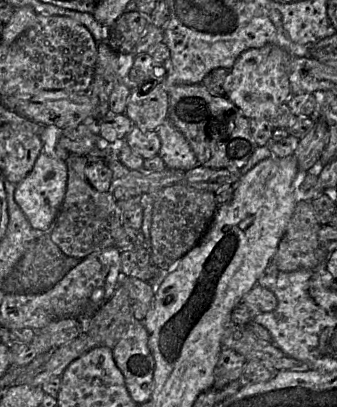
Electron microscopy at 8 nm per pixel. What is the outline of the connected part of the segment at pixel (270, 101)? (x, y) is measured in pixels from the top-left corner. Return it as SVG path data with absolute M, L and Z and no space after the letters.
M272 44L244 51L229 71L224 96L248 119L269 118L292 95L288 74L290 58L287 51Z

